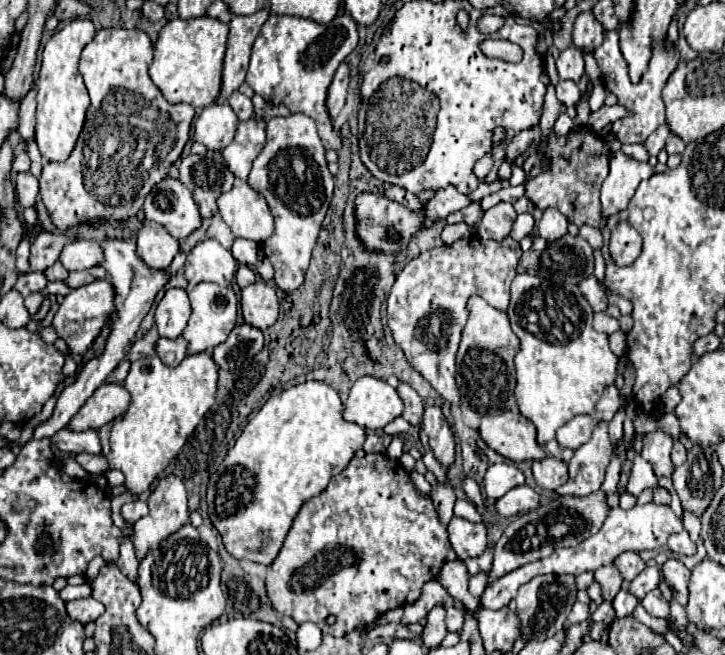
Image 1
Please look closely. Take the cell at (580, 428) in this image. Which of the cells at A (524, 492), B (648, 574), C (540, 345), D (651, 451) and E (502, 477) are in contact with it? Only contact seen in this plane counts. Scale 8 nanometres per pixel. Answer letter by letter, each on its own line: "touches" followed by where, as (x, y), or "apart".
A: apart
B: apart
C: touches (570, 419)
D: apart
E: apart

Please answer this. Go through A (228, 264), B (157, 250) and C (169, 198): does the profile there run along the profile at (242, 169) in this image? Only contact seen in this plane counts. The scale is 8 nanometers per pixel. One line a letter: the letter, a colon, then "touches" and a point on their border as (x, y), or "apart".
A: apart
B: apart
C: apart

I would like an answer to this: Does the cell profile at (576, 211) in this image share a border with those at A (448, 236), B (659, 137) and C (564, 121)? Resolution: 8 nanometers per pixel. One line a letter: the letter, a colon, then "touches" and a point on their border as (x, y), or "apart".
A: apart
B: apart
C: touches (562, 134)

